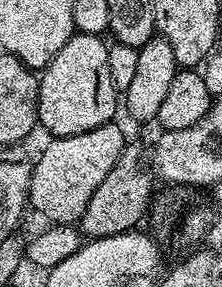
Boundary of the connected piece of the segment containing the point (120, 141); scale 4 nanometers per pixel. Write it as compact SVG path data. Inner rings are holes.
M112 121L97 129L76 135L61 135L50 140L51 144L39 155L31 167L31 180L27 186L30 210L44 215L51 225L75 225L89 205L89 197L97 193L97 185L109 177L128 146L118 122Z

